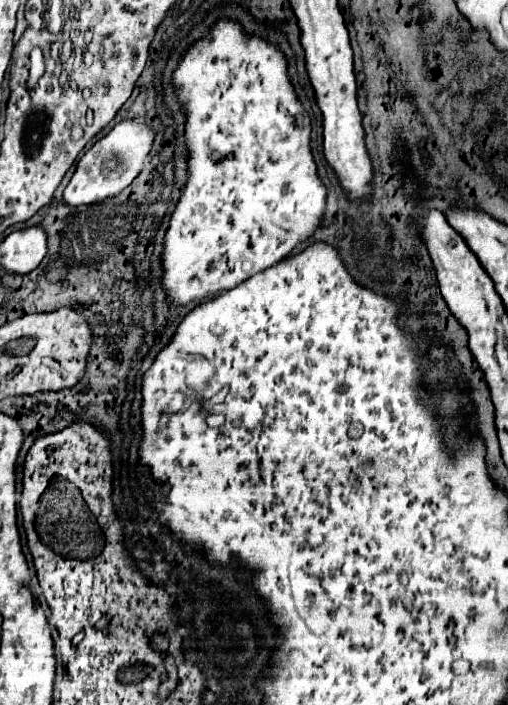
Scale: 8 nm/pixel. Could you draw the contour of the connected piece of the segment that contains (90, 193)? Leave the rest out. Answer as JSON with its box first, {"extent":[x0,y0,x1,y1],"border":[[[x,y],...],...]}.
{"extent":[63,119,155,207],"border":[[[125,119],[125,121],[117,123],[103,139],[99,139],[81,157],[75,175],[71,177],[69,185],[65,187],[65,193],[63,193],[65,203],[71,207],[101,203],[107,197],[113,197],[119,191],[123,191],[141,173],[145,157],[151,151],[153,139],[155,139],[155,131],[137,119]]]}

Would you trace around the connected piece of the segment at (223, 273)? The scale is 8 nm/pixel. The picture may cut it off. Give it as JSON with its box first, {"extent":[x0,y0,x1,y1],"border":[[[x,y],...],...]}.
{"extent":[163,19,327,305],"border":[[[221,19],[211,27],[211,37],[197,43],[195,47],[191,47],[187,51],[187,55],[181,59],[181,63],[179,63],[175,75],[173,75],[173,85],[177,89],[179,103],[183,103],[185,109],[187,109],[185,139],[187,139],[187,149],[189,149],[189,181],[187,181],[187,187],[185,187],[181,199],[179,199],[179,205],[177,205],[173,217],[171,217],[171,225],[169,225],[167,235],[165,235],[163,289],[173,303],[187,305],[193,299],[203,299],[203,297],[215,295],[217,291],[229,291],[229,289],[237,287],[239,283],[253,277],[255,273],[259,273],[267,267],[273,267],[277,261],[287,257],[289,251],[293,251],[297,245],[307,243],[309,237],[313,235],[313,231],[319,227],[321,213],[325,209],[327,189],[317,175],[317,167],[315,167],[315,161],[313,161],[313,155],[311,155],[311,149],[309,149],[311,117],[307,115],[307,111],[299,103],[299,99],[297,99],[297,95],[295,95],[295,91],[289,83],[287,59],[277,47],[273,47],[267,41],[251,39],[249,35],[243,33],[239,23],[235,23],[231,19]]]}

